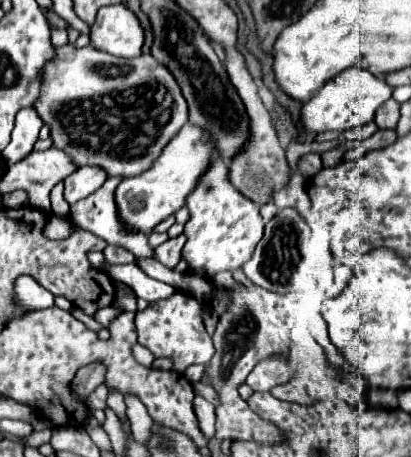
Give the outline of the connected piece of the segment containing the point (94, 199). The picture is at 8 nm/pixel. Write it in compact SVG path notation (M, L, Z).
M108 178L102 188L98 188L94 194L90 194L88 198L80 200L78 204L74 204L70 208L70 220L78 226L78 228L84 228L100 238L104 238L106 242L110 244L116 244L116 246L122 246L126 250L130 250L136 258L152 258L154 256L154 250L148 246L148 234L140 234L136 230L130 230L126 226L122 226L122 220L118 216L118 208L116 208L116 200L114 200L114 190L116 186L122 182L124 178Z

